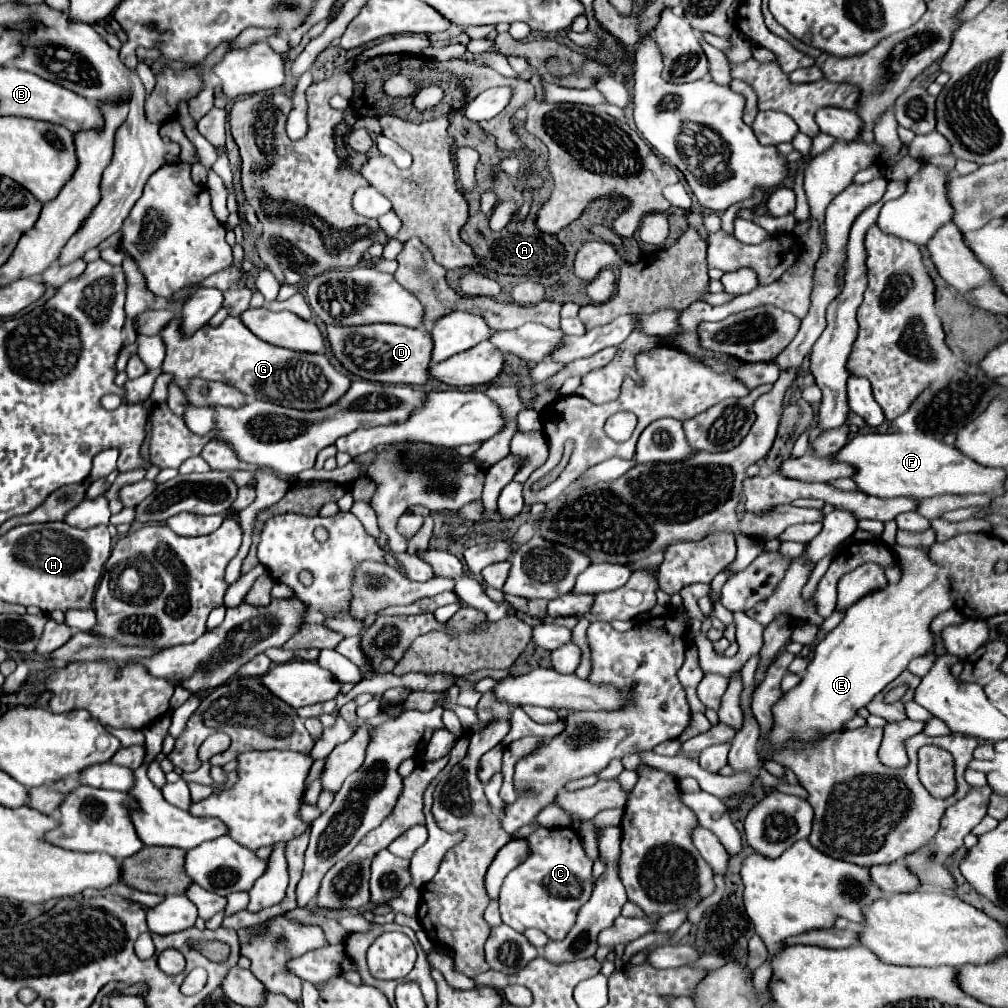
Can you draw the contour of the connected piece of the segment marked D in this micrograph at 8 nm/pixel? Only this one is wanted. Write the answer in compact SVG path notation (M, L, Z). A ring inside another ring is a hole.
M394 324L326 326L326 330L332 354L352 376L384 384L426 384L432 340L424 330Z

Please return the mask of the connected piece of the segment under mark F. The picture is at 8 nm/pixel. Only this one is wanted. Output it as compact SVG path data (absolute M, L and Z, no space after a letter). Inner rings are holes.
M914 427L912 432L870 432L858 434L842 450L834 454L834 462L844 462L854 468L852 480L860 492L878 498L910 496L916 500L938 494L1002 494L1006 470L986 468L958 452L954 446L941 442Z

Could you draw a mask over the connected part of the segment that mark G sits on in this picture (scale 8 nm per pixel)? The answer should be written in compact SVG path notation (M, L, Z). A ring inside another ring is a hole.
M172 318L162 328L160 336L166 346L166 358L162 364L164 372L174 374L180 384L186 384L194 376L210 382L222 382L240 390L246 400L266 400L298 410L314 410L338 400L338 396L342 396L352 382L348 376L340 374L324 354L306 354L272 346L254 336L240 318L226 318L216 328L206 324L190 338L182 334L180 318ZM322 374L328 380L324 394Z

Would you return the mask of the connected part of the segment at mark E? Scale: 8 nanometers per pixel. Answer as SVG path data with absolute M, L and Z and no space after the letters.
M896 544L894 554L902 578L852 604L844 620L814 646L814 658L800 684L786 692L772 710L774 730L770 734L770 748L778 748L790 736L814 742L822 734L840 730L844 722L856 716L858 708L872 702L878 692L898 678L910 660L932 650L934 636L930 624L956 602L952 580L940 564L924 552L916 552L916 548Z

